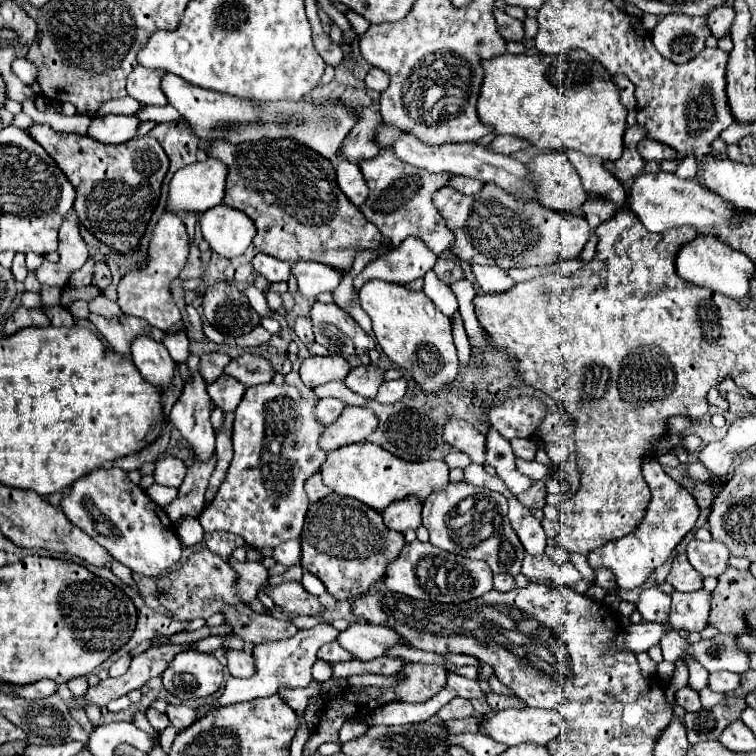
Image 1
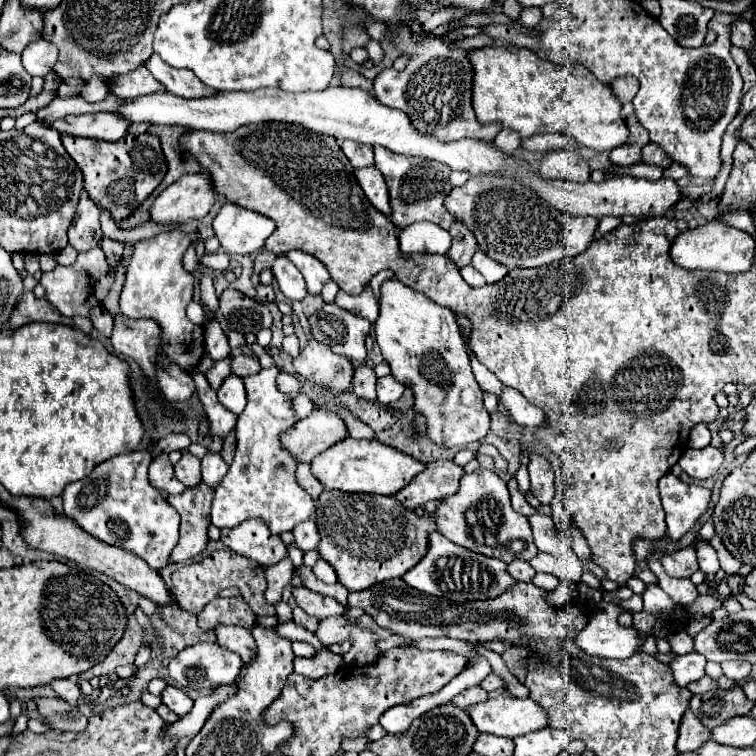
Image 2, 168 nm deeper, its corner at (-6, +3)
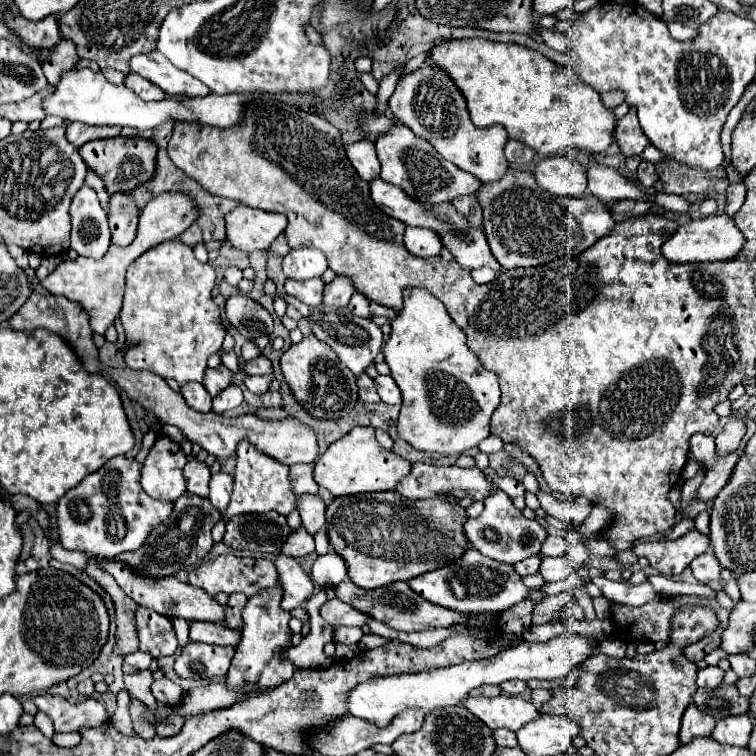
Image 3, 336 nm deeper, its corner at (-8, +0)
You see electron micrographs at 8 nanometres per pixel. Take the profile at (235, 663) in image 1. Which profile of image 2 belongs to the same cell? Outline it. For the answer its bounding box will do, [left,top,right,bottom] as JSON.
[216,626,254,666]

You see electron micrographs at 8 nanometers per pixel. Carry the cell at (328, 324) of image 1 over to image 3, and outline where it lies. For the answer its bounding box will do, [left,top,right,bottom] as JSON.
[284,295,382,375]

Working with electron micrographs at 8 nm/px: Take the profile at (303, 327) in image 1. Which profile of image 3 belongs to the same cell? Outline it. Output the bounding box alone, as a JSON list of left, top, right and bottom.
[324,275,356,307]

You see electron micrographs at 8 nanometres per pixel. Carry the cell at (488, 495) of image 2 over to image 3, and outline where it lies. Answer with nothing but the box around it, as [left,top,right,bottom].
[464,491,546,563]

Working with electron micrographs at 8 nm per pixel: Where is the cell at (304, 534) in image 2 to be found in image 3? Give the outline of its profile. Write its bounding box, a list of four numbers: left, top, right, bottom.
[298,495,326,535]

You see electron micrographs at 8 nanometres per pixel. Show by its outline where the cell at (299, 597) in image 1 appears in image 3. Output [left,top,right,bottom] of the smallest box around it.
[320,599,372,627]

